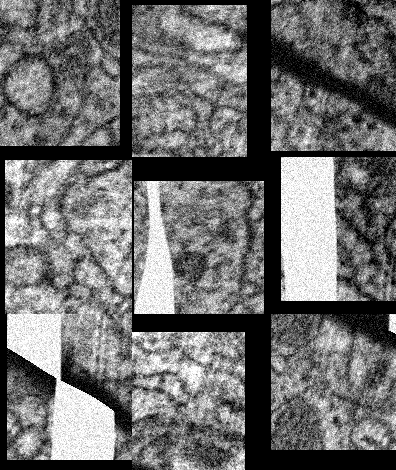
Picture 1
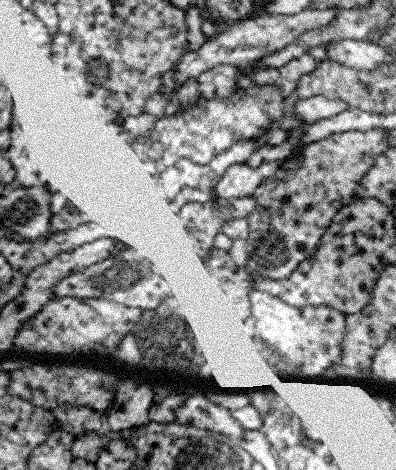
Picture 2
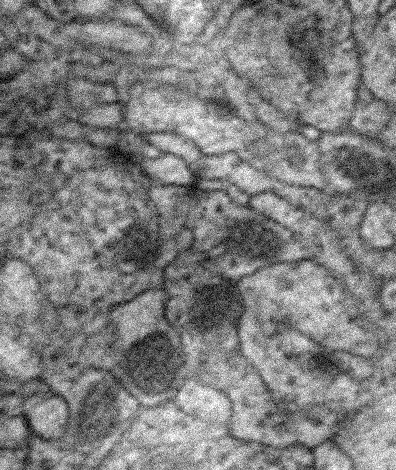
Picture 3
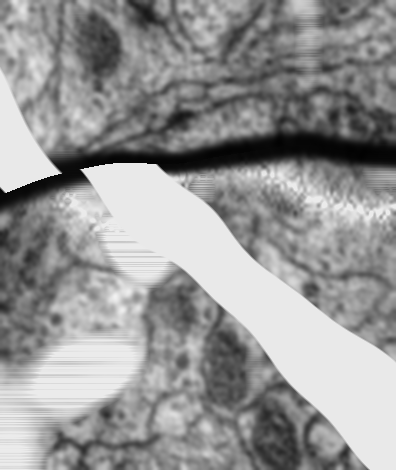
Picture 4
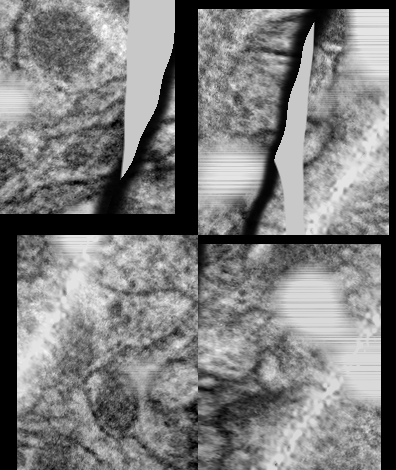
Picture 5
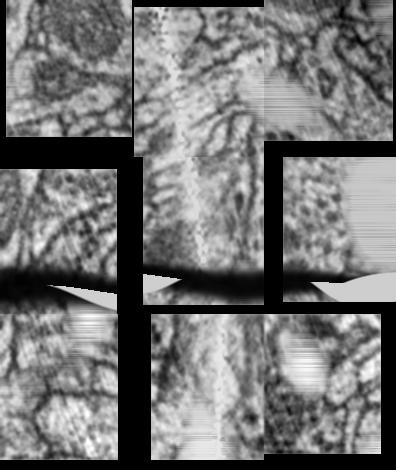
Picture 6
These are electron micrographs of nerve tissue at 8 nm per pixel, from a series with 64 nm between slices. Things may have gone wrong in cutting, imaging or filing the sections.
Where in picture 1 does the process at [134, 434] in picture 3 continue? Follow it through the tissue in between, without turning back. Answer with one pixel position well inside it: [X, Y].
[97, 79]

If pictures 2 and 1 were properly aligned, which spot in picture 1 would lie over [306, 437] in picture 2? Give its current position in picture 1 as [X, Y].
[41, 104]

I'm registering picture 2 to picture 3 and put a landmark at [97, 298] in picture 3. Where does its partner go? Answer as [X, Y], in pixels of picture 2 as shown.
[314, 304]

